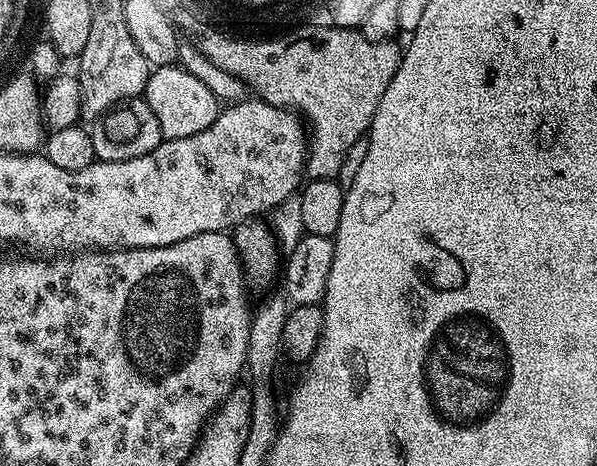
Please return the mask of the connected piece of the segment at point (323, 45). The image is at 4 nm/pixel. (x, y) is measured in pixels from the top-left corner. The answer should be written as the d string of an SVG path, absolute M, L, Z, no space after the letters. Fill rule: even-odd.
M348 26L339 30L306 30L274 45L261 46L232 40L232 36L213 34L205 27L191 27L186 34L216 68L224 68L224 72L236 76L249 89L251 86L261 101L287 107L301 115L308 127L305 173L310 178L337 179L341 175L348 152L367 137L376 108L380 108L380 100L384 100L384 92L388 92L388 84L392 84L392 76L396 76L404 53L397 41L373 42L362 35L361 29Z

